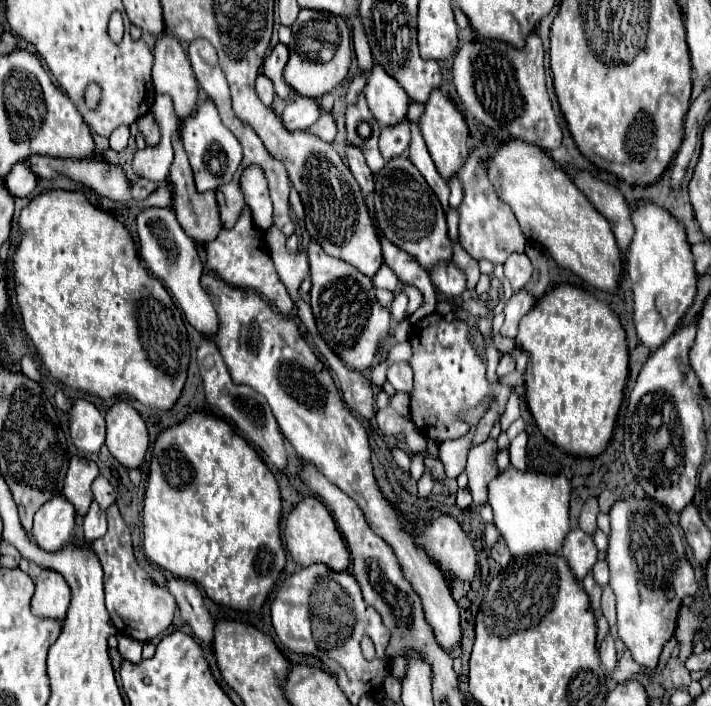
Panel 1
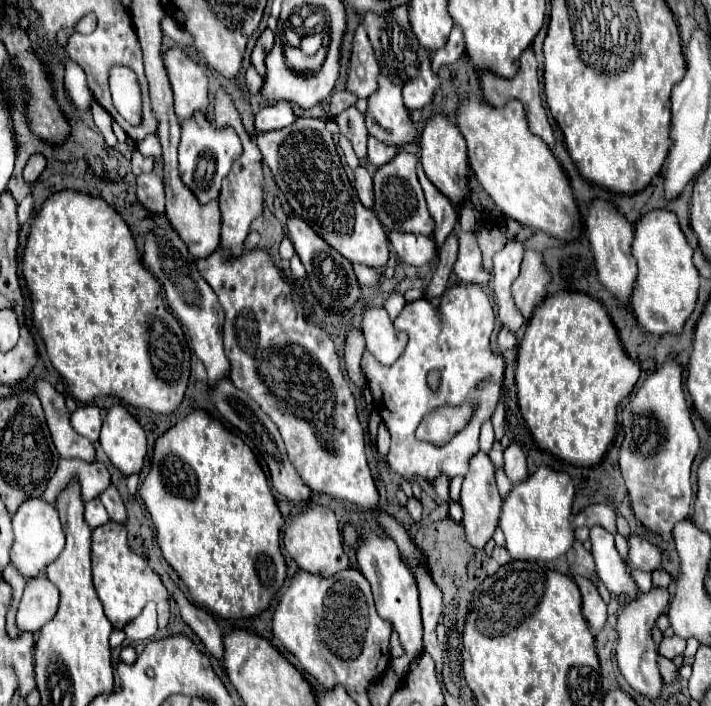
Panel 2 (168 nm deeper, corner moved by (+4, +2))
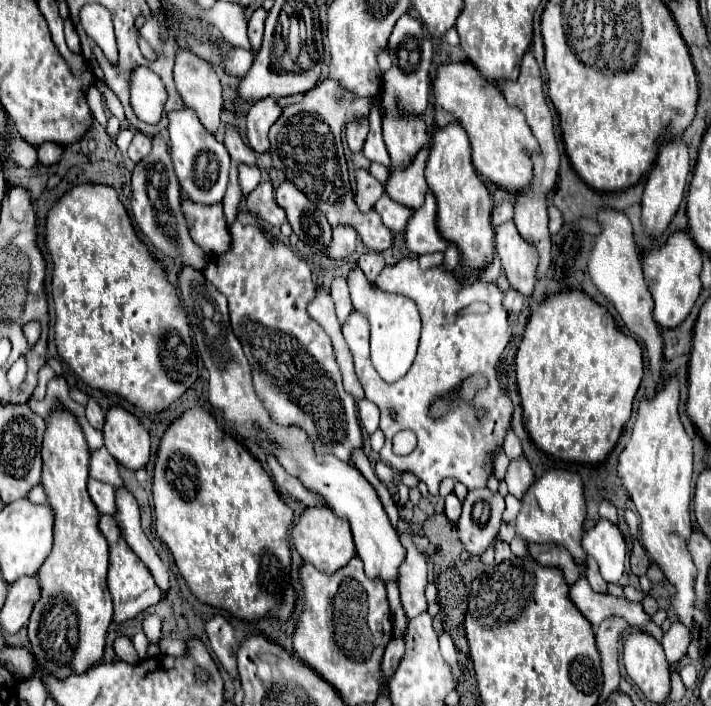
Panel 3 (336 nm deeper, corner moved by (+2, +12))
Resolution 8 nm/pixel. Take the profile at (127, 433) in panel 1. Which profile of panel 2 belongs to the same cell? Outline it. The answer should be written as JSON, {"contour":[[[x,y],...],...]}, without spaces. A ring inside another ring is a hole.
{"contour":[[[113,406],[107,412],[99,442],[111,464],[125,476],[137,474],[143,468],[147,438],[141,424],[123,406]]]}

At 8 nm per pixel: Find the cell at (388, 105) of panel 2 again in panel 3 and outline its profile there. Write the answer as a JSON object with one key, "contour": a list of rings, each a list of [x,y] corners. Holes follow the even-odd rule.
{"contour":[[[383,116],[383,138],[391,156],[391,168],[405,168],[427,144],[427,126],[419,116]]]}

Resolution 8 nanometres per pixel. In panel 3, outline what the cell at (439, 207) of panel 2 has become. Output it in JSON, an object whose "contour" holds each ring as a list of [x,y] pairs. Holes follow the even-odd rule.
{"contour":[[[427,192],[425,204],[411,214],[409,224],[405,226],[405,248],[411,254],[423,256],[423,254],[435,254],[435,252],[445,252],[449,246],[437,232],[435,226],[435,196]]]}

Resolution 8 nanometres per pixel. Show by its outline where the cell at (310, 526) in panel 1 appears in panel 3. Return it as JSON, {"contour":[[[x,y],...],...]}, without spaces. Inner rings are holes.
{"contour":[[[327,506],[305,508],[299,522],[291,530],[291,538],[293,538],[293,544],[295,544],[297,552],[301,554],[301,558],[305,562],[313,564],[319,572],[325,572],[325,574],[337,572],[339,568],[343,568],[355,556],[355,544],[353,544],[349,522],[341,520]]]}

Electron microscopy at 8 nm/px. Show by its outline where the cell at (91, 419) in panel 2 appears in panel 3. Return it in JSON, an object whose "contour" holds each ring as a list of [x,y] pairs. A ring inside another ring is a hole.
{"contour":[[[91,398],[91,400],[87,402],[87,406],[85,406],[85,416],[87,416],[87,420],[89,420],[89,424],[91,424],[93,428],[97,428],[97,430],[103,428],[105,414],[103,414],[103,410],[99,408],[99,404],[97,404],[93,398]]]}

